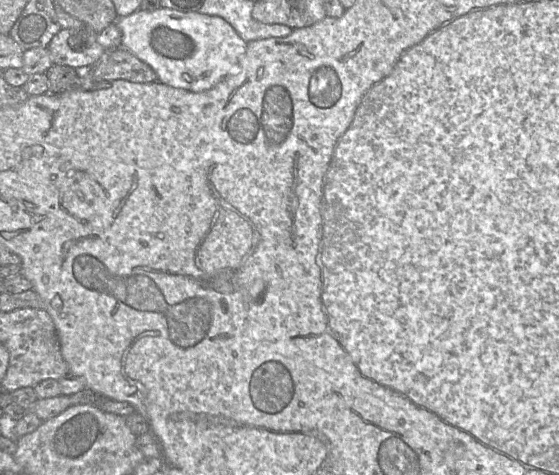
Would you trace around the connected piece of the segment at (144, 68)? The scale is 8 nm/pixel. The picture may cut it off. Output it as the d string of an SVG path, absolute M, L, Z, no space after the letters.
M119 47L107 50L91 67L94 81L127 80L134 83L157 81L157 74L133 53Z

